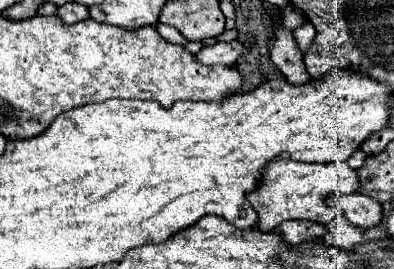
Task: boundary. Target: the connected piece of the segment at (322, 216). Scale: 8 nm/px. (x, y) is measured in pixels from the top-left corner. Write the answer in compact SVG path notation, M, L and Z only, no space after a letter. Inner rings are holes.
M278 157L266 169L264 183L250 193L248 201L258 211L258 229L272 231L276 225L288 219L306 219L326 225L342 211L328 205L330 195L352 195L360 189L360 181L348 163L300 163L288 157Z

